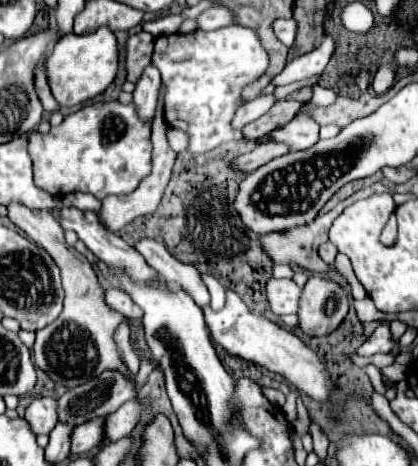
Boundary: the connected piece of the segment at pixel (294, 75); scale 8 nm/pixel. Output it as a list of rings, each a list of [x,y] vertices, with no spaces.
[[[325,33],[325,39],[317,49],[289,61],[285,65],[285,69],[273,79],[273,83],[287,85],[287,83],[301,81],[301,79],[307,79],[307,77],[321,73],[325,69],[325,65],[329,63],[333,51],[335,51],[335,37],[333,37],[333,33]]]

